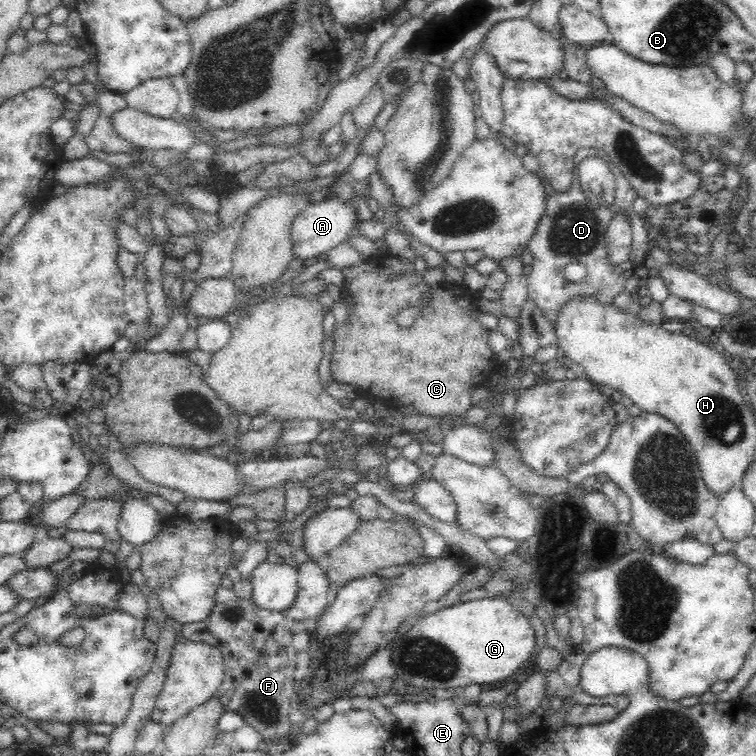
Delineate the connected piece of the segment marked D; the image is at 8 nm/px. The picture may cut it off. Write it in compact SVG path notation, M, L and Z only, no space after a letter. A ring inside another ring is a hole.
M590 148L577 152L574 158L575 165L580 165L580 161L586 158L598 158L606 161L609 170L615 177L614 202L610 206L598 206L590 202L582 189L578 170L576 170L568 191L556 191L547 196L546 206L542 210L538 226L527 245L534 256L532 272L527 275L528 296L546 315L546 318L551 319L552 324L558 318L558 310L562 308L562 304L566 304L574 296L595 295L598 302L605 302L605 304L613 302L617 294L624 290L626 280L635 274L638 267L645 265L647 253L653 246L646 229L648 225L645 223L645 213L637 212L632 205L638 196L621 174L619 167L602 150ZM616 210L628 214L633 230L633 244L630 247L629 260L620 265L610 263L608 243L606 243L606 231ZM571 263L582 263L586 267L585 276L576 283L570 282L564 277L563 269Z

